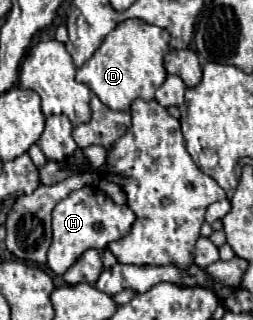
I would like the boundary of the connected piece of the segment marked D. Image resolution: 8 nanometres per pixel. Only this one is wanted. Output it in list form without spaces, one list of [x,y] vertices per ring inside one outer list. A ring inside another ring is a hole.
[[[128,19],[120,23],[108,37],[104,37],[102,45],[96,53],[78,69],[76,81],[88,85],[96,97],[114,111],[128,111],[134,99],[152,101],[156,89],[166,79],[164,55],[170,51],[168,47],[168,31],[156,25],[146,25],[138,19]]]

